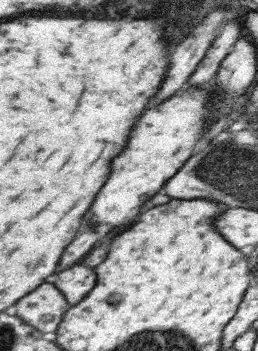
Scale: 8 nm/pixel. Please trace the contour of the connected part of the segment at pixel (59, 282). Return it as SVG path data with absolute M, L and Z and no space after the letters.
M74 264L72 268L56 274L54 286L64 295L66 302L74 306L94 286L94 272L90 268Z

